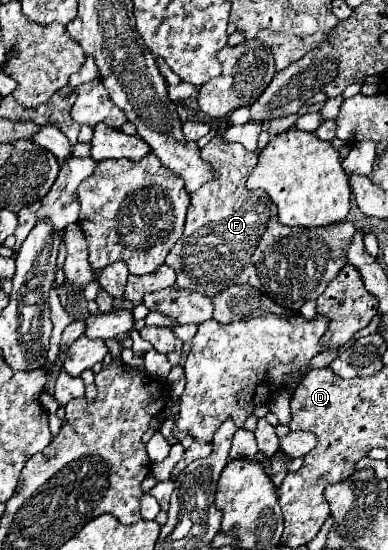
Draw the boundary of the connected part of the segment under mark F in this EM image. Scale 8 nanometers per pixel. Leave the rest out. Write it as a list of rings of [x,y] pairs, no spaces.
[[[215,136],[203,150],[201,158],[209,160],[217,172],[217,180],[201,186],[191,194],[191,206],[187,212],[187,222],[183,236],[169,252],[165,264],[177,272],[177,288],[197,290],[209,298],[233,284],[251,284],[273,302],[283,308],[299,310],[307,300],[317,300],[327,284],[337,276],[337,272],[347,264],[345,248],[353,238],[353,222],[343,222],[341,226],[323,226],[317,230],[309,228],[289,228],[277,222],[277,206],[263,190],[249,190],[245,186],[247,166],[257,164],[257,152],[245,150],[241,144],[227,144],[223,136]]]

